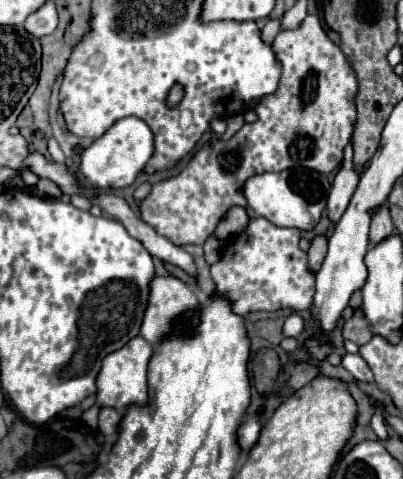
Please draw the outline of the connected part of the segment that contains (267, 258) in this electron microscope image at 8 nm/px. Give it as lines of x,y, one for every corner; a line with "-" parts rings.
255,218
249,222
243,234
231,238
225,244
221,260
211,266
211,276
215,280
217,290
221,290
233,302
235,314
245,316
249,312
275,312
281,308
309,310
313,306
315,272
309,268
307,254
299,248
299,238
301,238
299,228
279,228
265,218

